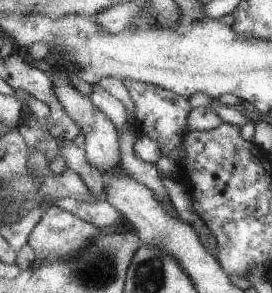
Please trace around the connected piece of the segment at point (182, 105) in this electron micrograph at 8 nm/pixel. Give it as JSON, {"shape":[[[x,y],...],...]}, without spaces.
{"shape":[[[132,78],[122,81],[127,88],[134,104],[134,127],[138,135],[147,136],[154,141],[162,143],[162,156],[172,158],[175,162],[184,163],[188,157],[188,150],[184,145],[184,138],[189,130],[188,116],[192,113],[193,106],[187,97],[178,95],[171,89],[161,88],[151,83],[144,83]]]}

